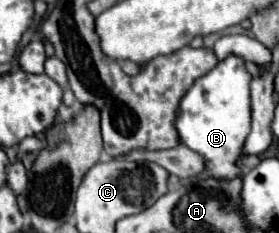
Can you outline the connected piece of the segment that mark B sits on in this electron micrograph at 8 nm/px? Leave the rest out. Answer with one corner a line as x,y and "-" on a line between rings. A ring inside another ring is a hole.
232,54
200,76
178,104
176,130
180,144
198,152
204,168
216,180
234,180
242,174
238,160
244,156
242,148
250,132
250,82
252,74
246,70
246,60

